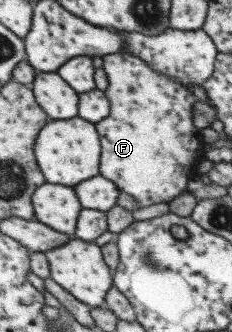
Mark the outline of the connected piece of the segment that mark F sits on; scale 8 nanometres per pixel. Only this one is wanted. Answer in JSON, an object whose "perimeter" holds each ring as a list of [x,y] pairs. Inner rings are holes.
{"perimeter":[[[107,54],[101,60],[101,69],[107,75],[104,95],[109,102],[109,113],[106,118],[94,124],[101,146],[99,175],[113,182],[121,192],[132,196],[138,208],[159,202],[167,203],[186,190],[187,179],[194,175],[194,167],[199,162],[197,160],[203,156],[205,143],[199,133],[200,129],[191,121],[191,107],[197,102],[197,98],[179,82],[153,72],[147,63],[131,54]]]}

